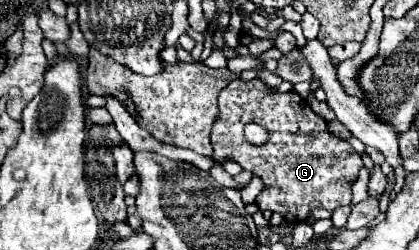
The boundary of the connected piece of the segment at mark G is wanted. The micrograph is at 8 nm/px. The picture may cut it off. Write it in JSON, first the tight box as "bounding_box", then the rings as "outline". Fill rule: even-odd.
{"bounding_box":[212,79,362,223],"outline":[[[236,79],[226,89],[222,89],[218,97],[218,105],[220,105],[220,117],[212,129],[214,157],[220,163],[224,163],[222,157],[232,157],[244,171],[250,171],[264,181],[264,191],[256,197],[260,211],[276,211],[286,221],[298,223],[298,221],[306,221],[312,209],[324,207],[332,211],[336,207],[350,205],[350,181],[358,177],[358,171],[362,169],[362,157],[356,153],[348,141],[336,139],[328,131],[328,123],[310,109],[306,99],[302,99],[294,91],[268,93],[268,85],[264,85],[258,79],[252,79],[252,81]],[[246,123],[258,123],[266,127],[270,131],[270,141],[262,147],[250,145],[242,133]]]}

